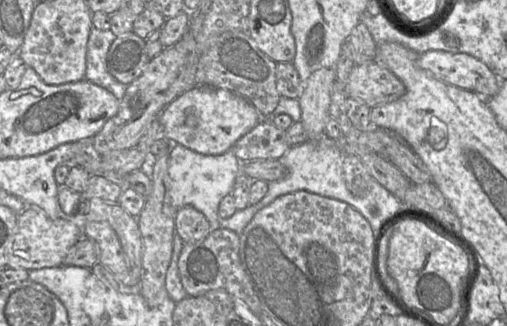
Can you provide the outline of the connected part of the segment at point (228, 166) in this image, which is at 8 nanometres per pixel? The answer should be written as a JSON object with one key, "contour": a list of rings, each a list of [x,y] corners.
{"contour":[[[171,144],[168,163],[171,205],[175,211],[184,206],[194,207],[203,213],[213,231],[219,228],[221,220],[218,214],[220,201],[231,194],[240,172],[242,172],[242,162],[231,150],[220,155],[203,155],[180,144]]]}

